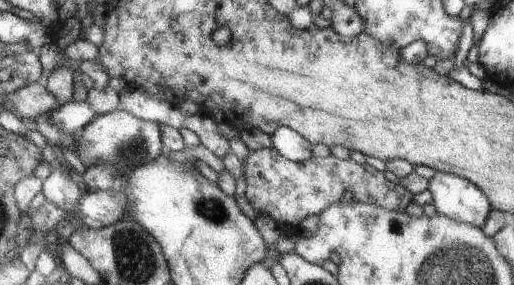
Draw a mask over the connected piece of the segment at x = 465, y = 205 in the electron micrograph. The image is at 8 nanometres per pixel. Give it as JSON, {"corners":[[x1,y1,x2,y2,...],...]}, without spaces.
{"corners":[[436,172,429,181,428,190,434,197,432,204,437,212,459,223,471,224,471,227,485,226,494,211,482,189,457,175]]}

